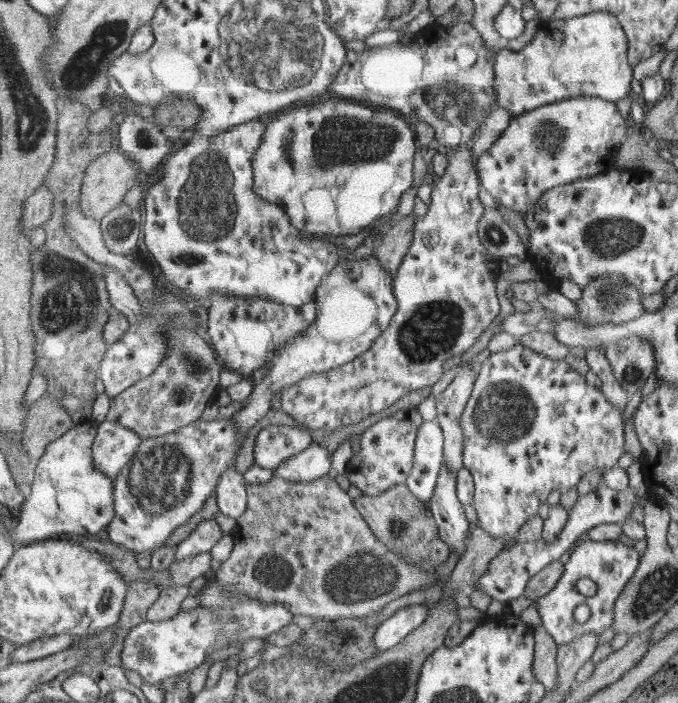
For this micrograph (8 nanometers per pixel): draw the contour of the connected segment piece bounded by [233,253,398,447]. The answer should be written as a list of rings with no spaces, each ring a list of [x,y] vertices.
[[[375,253],[363,260],[351,260],[349,256],[339,260],[339,266],[329,272],[329,276],[325,276],[321,286],[317,288],[315,322],[277,352],[267,373],[255,383],[252,396],[245,400],[246,406],[233,416],[240,430],[239,447],[242,446],[246,432],[267,416],[275,393],[282,395],[285,388],[298,384],[311,373],[330,371],[347,364],[373,346],[389,327],[398,309],[393,279],[394,275],[381,266]]]

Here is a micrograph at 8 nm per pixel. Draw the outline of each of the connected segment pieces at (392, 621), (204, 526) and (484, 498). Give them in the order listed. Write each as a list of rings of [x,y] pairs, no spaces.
[[[426,604],[407,605],[381,622],[381,626],[375,633],[377,652],[385,652],[408,638],[411,632],[424,625],[431,610]]]
[[[205,519],[205,522],[201,522],[199,528],[189,538],[178,544],[175,560],[179,561],[209,552],[222,536],[224,536],[224,530],[220,526],[220,522],[217,522],[216,519]]]
[[[521,342],[507,350],[491,352],[480,364],[473,392],[463,410],[463,461],[464,468],[473,472],[476,484],[473,506],[482,528],[494,538],[505,539],[508,545],[516,542],[516,536],[538,514],[541,504],[548,502],[551,491],[575,488],[591,469],[599,469],[603,475],[617,466],[617,460],[625,454],[622,410],[572,367],[573,360],[550,359]]]

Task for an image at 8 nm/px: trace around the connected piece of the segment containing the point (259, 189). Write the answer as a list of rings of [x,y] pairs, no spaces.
[[[330,96],[267,120],[263,142],[253,158],[253,189],[272,205],[281,205],[291,217],[291,223],[302,232],[335,236],[357,234],[365,226],[373,226],[381,216],[397,210],[401,196],[415,182],[413,162],[418,148],[416,130],[411,130],[401,112]]]

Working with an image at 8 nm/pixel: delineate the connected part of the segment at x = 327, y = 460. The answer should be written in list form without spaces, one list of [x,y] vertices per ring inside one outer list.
[[[313,444],[306,451],[291,458],[288,463],[274,472],[274,475],[288,481],[311,482],[332,474],[332,455],[325,446]]]

